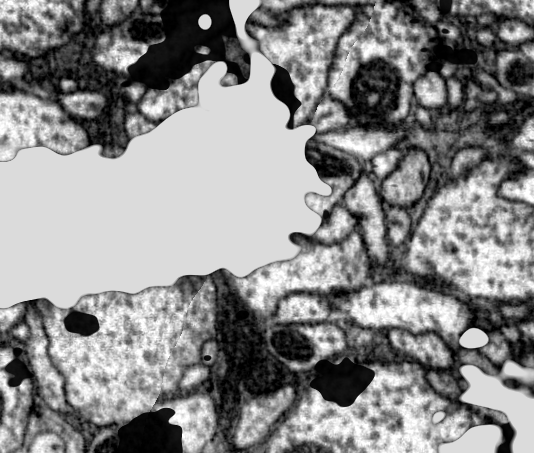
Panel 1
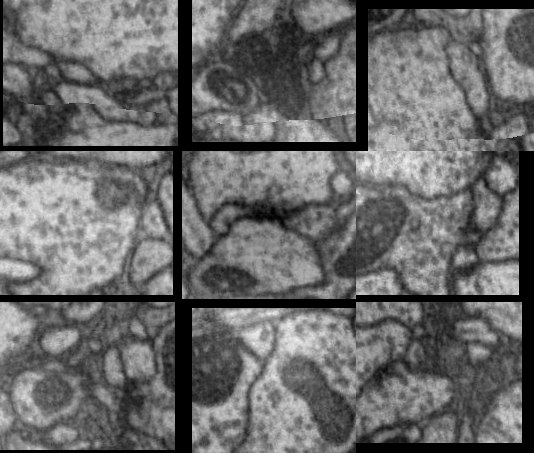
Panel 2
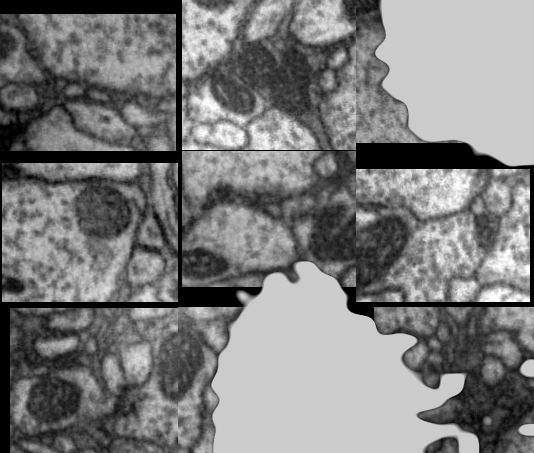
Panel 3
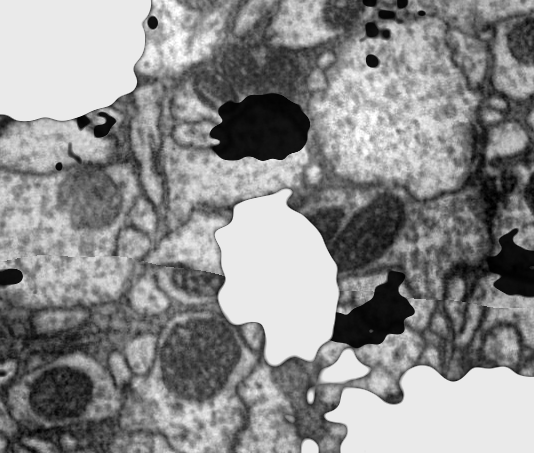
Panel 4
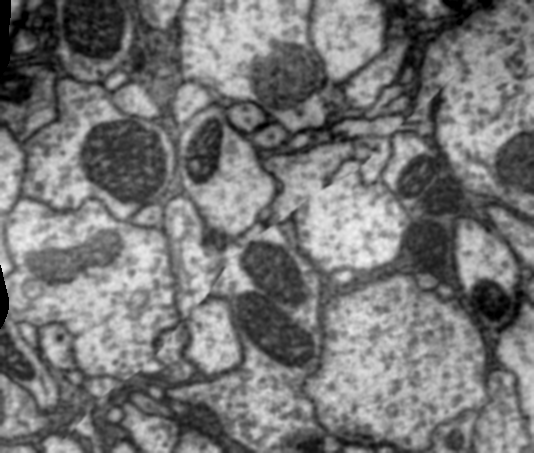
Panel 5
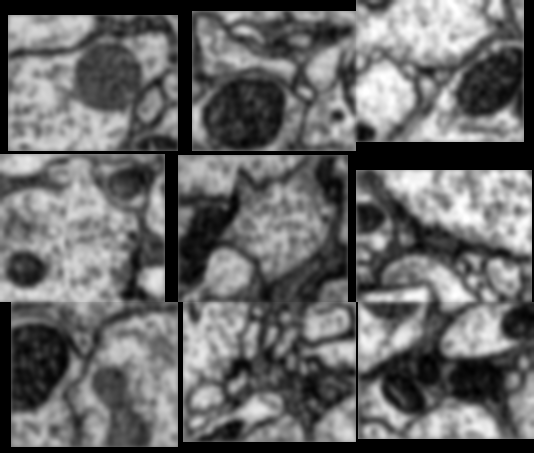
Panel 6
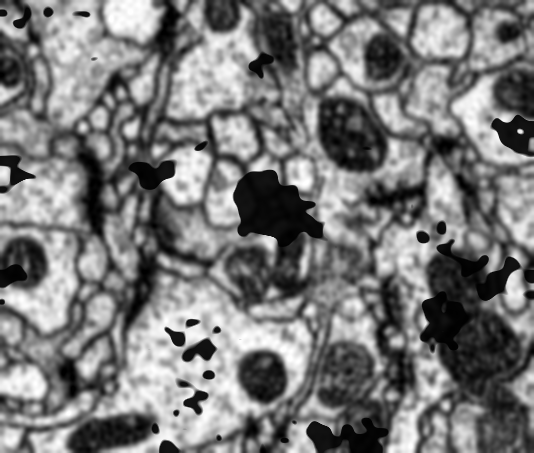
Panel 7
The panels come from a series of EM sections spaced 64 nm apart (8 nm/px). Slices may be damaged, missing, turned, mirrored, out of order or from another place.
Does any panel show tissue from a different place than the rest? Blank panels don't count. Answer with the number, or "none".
7

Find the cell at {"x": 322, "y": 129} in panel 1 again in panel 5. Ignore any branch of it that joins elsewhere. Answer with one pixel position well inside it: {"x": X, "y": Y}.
{"x": 150, "y": 215}

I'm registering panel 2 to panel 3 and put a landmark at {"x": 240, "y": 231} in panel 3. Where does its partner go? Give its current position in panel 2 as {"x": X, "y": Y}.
{"x": 255, "y": 245}

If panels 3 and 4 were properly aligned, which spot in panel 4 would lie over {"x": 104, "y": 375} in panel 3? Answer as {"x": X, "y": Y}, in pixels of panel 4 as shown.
{"x": 107, "y": 370}

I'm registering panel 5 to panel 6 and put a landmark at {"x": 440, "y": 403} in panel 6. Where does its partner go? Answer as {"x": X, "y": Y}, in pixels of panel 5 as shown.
{"x": 407, "y": 212}

